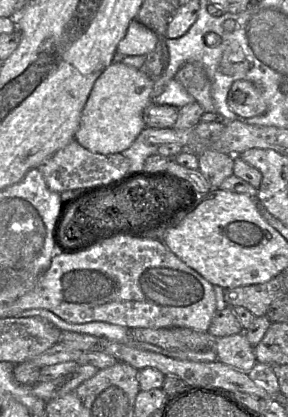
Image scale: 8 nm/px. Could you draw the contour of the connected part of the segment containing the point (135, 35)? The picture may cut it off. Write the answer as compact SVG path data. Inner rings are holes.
M133 19L123 39L118 44L116 53L144 56L155 50L160 37L148 27Z

